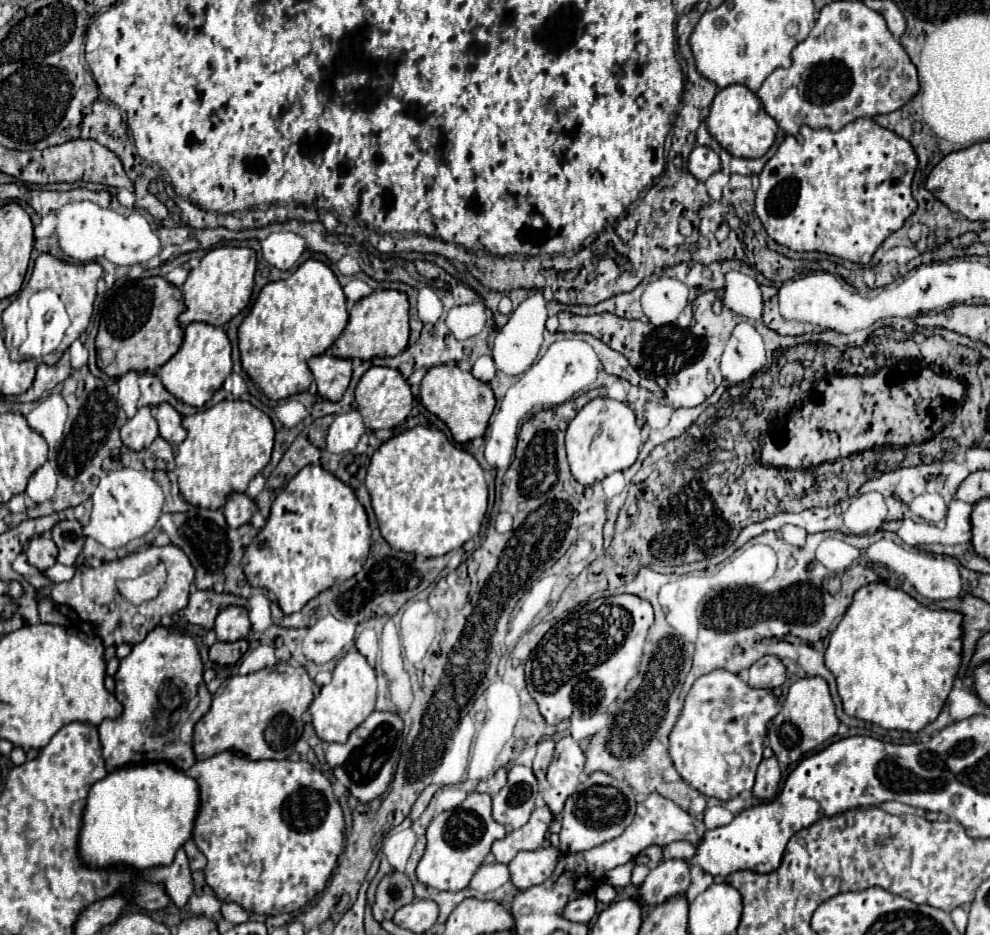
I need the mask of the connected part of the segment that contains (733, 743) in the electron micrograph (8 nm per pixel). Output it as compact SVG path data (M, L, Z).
M717 669L699 677L687 693L681 717L669 735L673 765L701 795L729 801L741 791L749 791L763 759L767 723L779 709L779 701L771 691L751 689L735 673Z

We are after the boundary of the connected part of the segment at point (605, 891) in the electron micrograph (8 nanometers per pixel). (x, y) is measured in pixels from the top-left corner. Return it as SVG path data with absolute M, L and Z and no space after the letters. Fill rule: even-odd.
M603 883L597 891L595 891L595 897L597 897L597 901L601 901L601 903L605 903L605 905L609 905L609 903L613 903L613 899L615 899L615 887L611 887L609 883Z

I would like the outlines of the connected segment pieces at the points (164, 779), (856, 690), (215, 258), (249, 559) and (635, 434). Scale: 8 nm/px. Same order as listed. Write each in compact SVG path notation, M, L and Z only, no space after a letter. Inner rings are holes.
M169 763L131 765L97 781L87 797L79 853L91 867L125 863L135 869L173 863L175 851L192 838L199 807L197 781Z
M871 583L871 585L865 585L861 587L855 595L853 595L853 601L851 605L847 607L843 619L839 621L837 629L831 633L831 639L829 639L829 647L825 651L825 665L827 669L835 675L835 681L837 681L837 691L839 691L839 697L841 697L841 703L843 703L843 711L851 717L857 717L857 719L863 719L863 721L869 721L873 725L879 725L883 729L899 729L899 731L911 731L911 733L917 733L921 731L927 723L935 721L935 717L939 715L941 707L945 705L947 701L947 695L953 687L953 679L959 671L959 665L961 665L961 615L955 613L955 611L929 611L927 607L923 607L921 603L917 603L913 597L909 597L905 591L901 589L891 589L889 585L885 583Z
M217 247L211 249L195 269L191 269L185 285L181 287L185 299L185 311L179 315L181 325L193 321L203 321L215 327L229 323L237 313L241 313L253 295L255 277L255 251L249 247Z
M319 465L303 467L275 497L265 527L245 551L241 567L251 587L273 593L285 615L297 613L321 591L361 571L371 549L371 529L353 489Z
M597 397L589 401L569 421L565 431L565 449L571 473L585 487L605 479L615 471L629 469L637 459L641 443L641 429L635 423L635 411L629 405L617 403L609 397Z

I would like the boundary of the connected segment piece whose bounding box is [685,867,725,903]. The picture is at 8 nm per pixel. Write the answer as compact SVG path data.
M691 867L691 887L689 887L689 891L687 891L685 897L691 903L697 893L705 891L713 883L723 883L723 881L725 881L725 877L711 877L711 875L703 873L699 867Z

